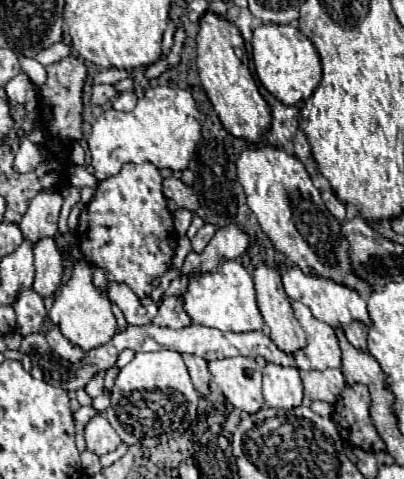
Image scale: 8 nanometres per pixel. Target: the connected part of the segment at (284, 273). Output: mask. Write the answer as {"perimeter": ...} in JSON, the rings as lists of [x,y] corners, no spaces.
{"perimeter":[[[285,266],[279,270],[281,278],[283,278],[283,286],[285,292],[291,300],[301,300],[305,306],[311,308],[313,316],[329,326],[341,326],[345,328],[351,320],[361,320],[365,324],[369,324],[369,316],[367,316],[367,304],[365,300],[351,288],[347,288],[345,284],[339,284],[335,280],[317,276],[317,272],[303,272],[297,266]]]}

